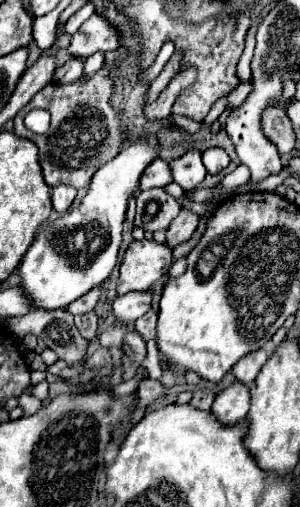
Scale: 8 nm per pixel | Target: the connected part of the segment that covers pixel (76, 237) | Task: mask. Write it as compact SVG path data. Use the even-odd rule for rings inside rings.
M146 134L130 140L128 146L110 162L106 162L94 176L88 194L76 210L66 212L62 218L48 224L28 248L22 264L22 290L44 310L66 308L70 302L80 298L84 292L102 284L116 260L122 244L122 228L126 218L128 200L140 194L140 176L158 158L162 146L156 134Z

